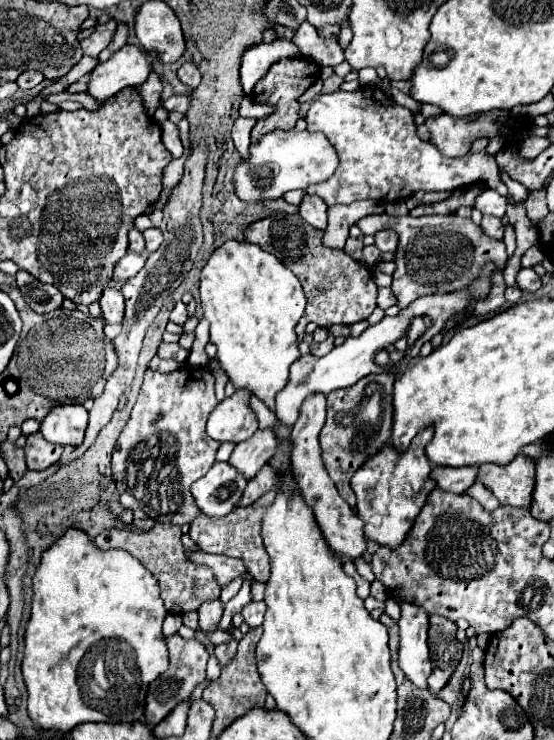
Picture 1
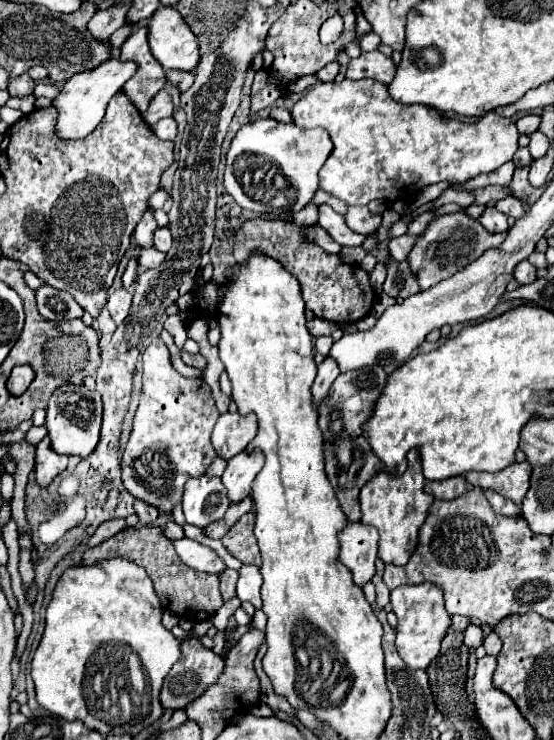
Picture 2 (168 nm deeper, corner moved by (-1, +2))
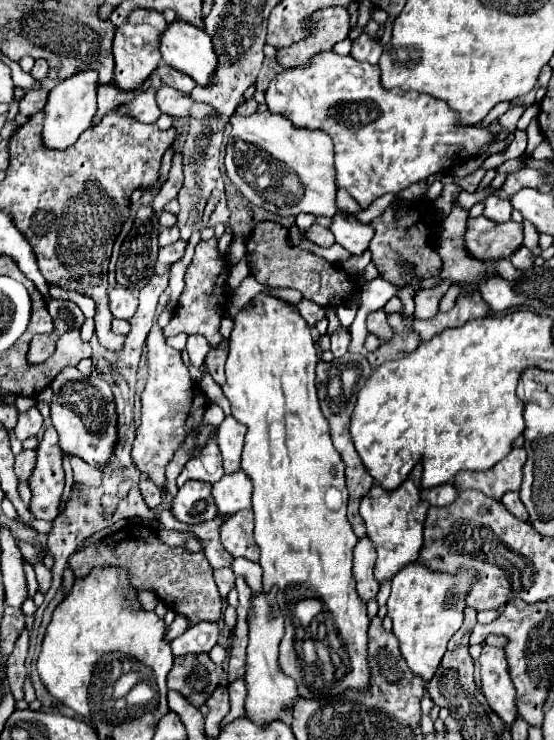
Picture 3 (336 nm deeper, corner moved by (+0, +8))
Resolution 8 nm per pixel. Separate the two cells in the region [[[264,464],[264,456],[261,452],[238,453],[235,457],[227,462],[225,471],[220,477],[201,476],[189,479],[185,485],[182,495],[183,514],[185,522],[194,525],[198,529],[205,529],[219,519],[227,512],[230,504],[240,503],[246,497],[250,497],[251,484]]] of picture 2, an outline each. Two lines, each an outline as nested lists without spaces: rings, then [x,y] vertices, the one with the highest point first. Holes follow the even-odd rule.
[[[261,452],[238,453],[227,462],[225,471],[221,475],[222,485],[226,489],[226,496],[230,504],[240,503],[250,497],[251,484],[264,464]]]
[[[201,476],[189,479],[184,485],[182,507],[185,522],[198,529],[205,529],[222,519],[230,501],[221,478]]]

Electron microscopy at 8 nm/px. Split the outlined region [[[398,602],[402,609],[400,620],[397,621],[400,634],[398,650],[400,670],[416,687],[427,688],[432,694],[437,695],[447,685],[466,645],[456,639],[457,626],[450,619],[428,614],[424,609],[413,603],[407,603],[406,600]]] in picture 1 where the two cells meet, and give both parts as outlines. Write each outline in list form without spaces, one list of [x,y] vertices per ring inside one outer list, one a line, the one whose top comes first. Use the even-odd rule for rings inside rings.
[[[406,600],[398,601],[401,617],[399,625],[400,644],[398,663],[409,682],[420,689],[428,688],[428,677],[432,672],[427,645],[429,614]]]
[[[429,614],[427,645],[432,672],[428,677],[427,689],[434,695],[447,685],[466,647],[456,639],[456,631],[457,626],[450,619]]]

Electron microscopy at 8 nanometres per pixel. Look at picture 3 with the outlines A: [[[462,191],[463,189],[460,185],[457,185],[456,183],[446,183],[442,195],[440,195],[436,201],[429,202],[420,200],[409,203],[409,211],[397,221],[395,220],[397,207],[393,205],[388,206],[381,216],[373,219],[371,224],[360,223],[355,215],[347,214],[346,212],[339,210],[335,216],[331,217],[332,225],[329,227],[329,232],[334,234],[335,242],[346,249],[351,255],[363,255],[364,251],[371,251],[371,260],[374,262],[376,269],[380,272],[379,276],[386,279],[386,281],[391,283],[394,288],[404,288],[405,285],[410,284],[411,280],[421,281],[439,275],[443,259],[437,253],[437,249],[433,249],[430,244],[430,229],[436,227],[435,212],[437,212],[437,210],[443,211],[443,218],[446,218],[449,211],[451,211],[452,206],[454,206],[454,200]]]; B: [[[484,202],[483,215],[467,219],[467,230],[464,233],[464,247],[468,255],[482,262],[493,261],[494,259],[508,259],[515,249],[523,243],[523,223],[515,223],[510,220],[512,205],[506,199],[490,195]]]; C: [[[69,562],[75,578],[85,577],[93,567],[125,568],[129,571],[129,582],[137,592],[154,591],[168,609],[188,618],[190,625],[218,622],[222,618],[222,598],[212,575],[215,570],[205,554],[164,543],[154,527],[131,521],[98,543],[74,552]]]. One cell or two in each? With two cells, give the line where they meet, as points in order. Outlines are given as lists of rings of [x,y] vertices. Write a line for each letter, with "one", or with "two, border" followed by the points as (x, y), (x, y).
A: two, border (371, 223), (374, 233), (368, 246), (369, 249)
B: two, border (483, 216), (500, 223), (511, 220)
C: one

